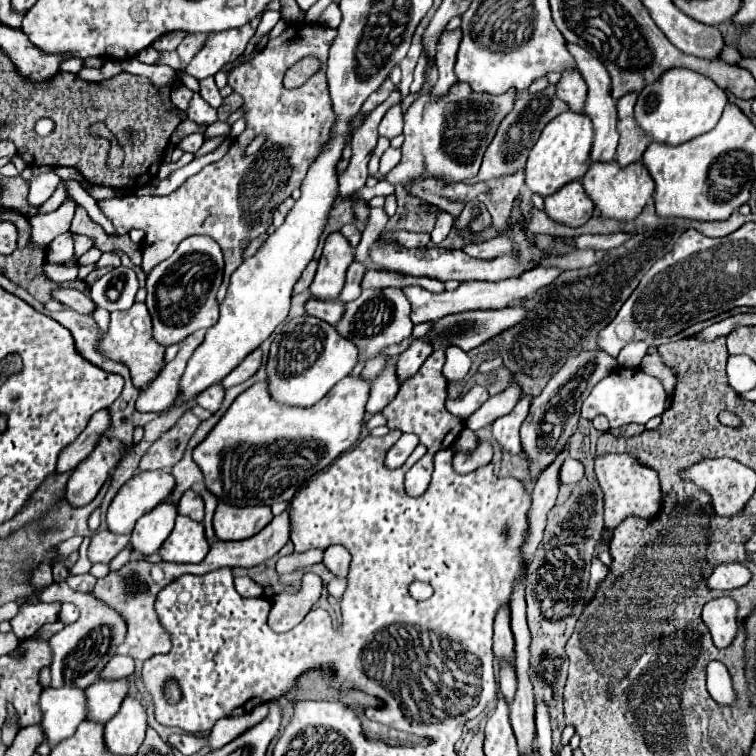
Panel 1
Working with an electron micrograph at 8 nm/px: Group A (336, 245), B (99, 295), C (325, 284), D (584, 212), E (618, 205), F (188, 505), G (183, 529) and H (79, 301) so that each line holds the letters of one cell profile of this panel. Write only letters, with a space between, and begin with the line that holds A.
A C
B
D
E
F
G
H

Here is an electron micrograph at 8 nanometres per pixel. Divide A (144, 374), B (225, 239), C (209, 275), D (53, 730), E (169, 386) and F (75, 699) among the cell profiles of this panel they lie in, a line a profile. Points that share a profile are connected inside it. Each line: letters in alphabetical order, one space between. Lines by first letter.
A
B
C
D F
E

